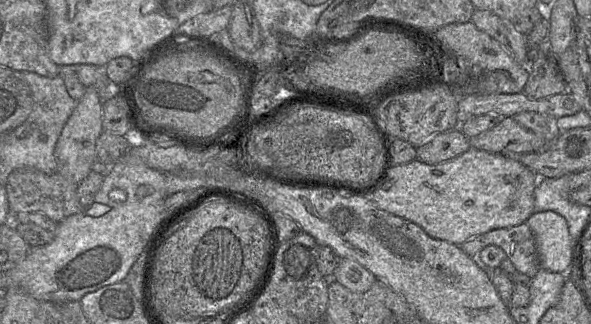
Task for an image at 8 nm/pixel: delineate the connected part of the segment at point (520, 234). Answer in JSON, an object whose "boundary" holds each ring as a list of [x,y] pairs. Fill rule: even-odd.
{"boundary":[[[527,222],[480,234],[464,242],[460,248],[468,256],[476,258],[479,252],[489,245],[501,248],[515,269],[531,279],[540,269],[535,237]]]}

